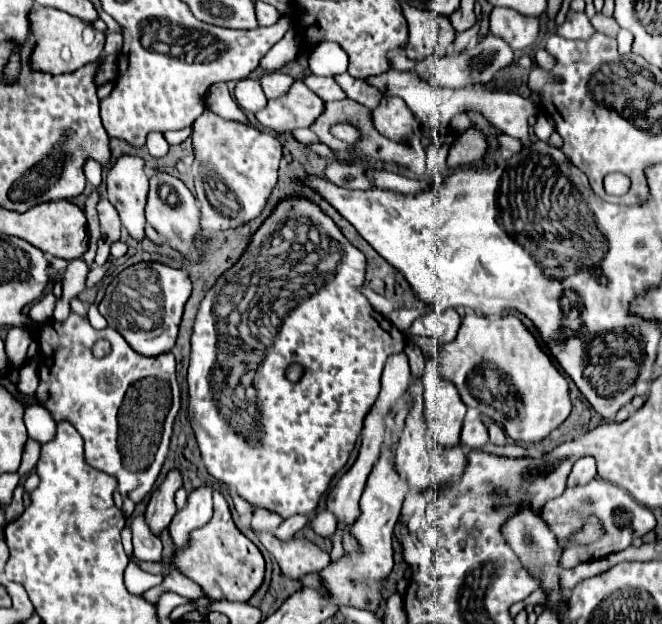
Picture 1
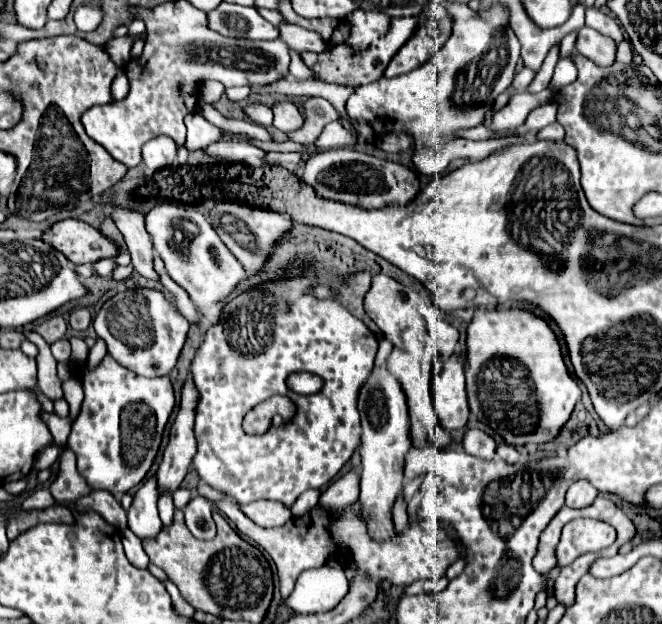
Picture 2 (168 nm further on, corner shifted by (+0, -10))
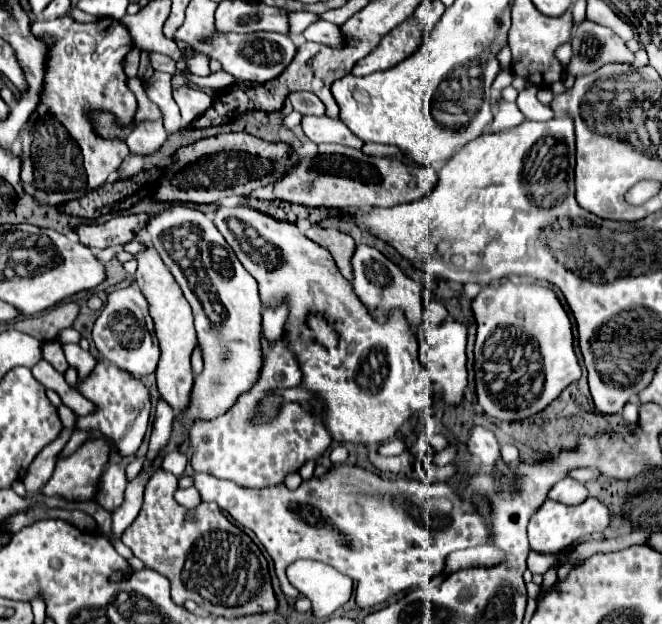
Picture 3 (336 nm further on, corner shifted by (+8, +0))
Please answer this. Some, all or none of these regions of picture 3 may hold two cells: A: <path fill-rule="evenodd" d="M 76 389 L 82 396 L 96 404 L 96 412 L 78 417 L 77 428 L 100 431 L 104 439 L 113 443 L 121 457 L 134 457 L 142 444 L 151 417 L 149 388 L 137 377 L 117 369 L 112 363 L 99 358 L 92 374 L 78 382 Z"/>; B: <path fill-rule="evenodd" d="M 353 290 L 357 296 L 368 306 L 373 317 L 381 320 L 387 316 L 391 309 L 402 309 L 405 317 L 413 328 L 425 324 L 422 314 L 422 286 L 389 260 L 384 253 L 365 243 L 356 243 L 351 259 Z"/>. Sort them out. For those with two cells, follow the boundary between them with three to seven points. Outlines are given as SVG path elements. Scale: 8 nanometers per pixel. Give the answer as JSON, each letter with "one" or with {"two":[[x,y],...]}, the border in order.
{"A":"one","B":"one"}

